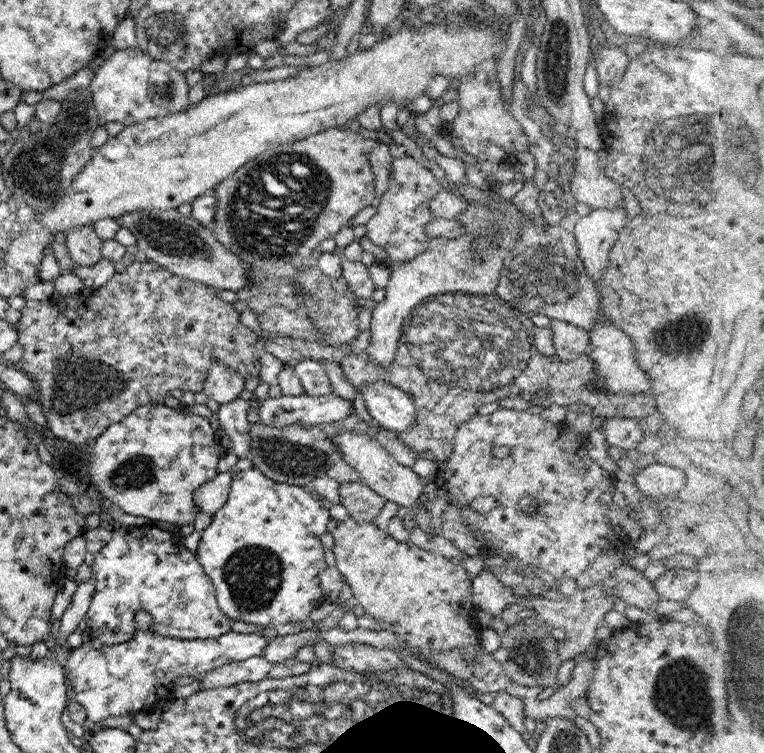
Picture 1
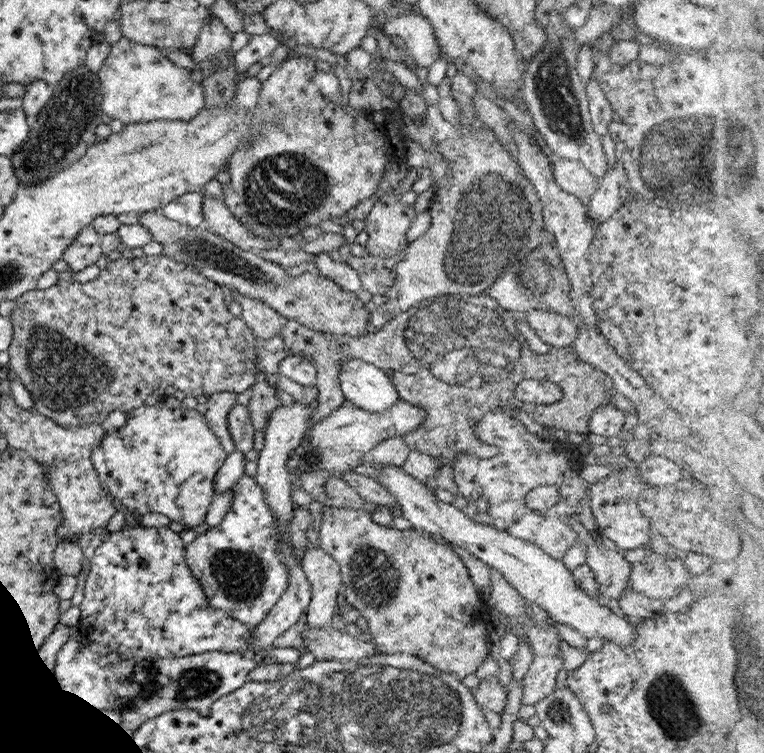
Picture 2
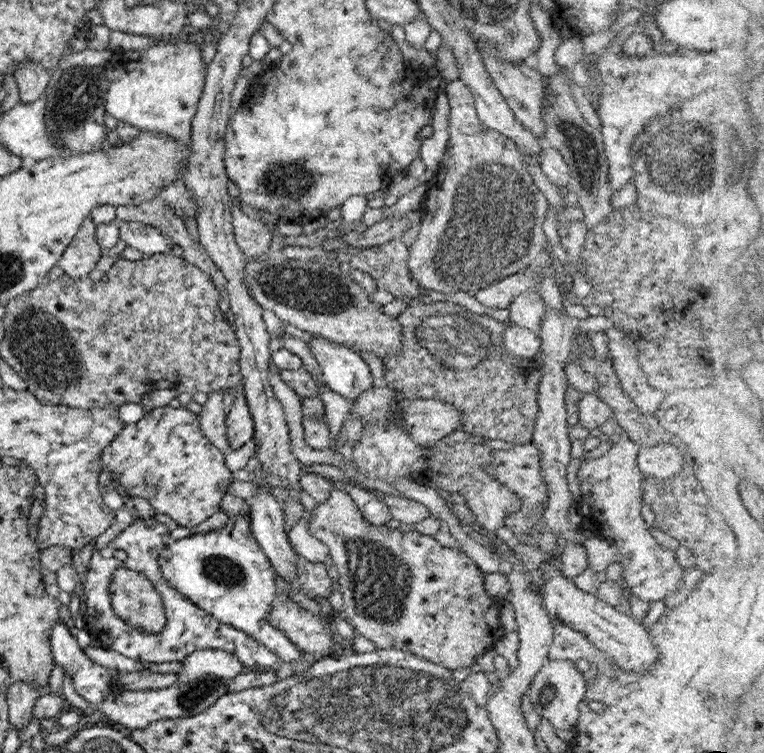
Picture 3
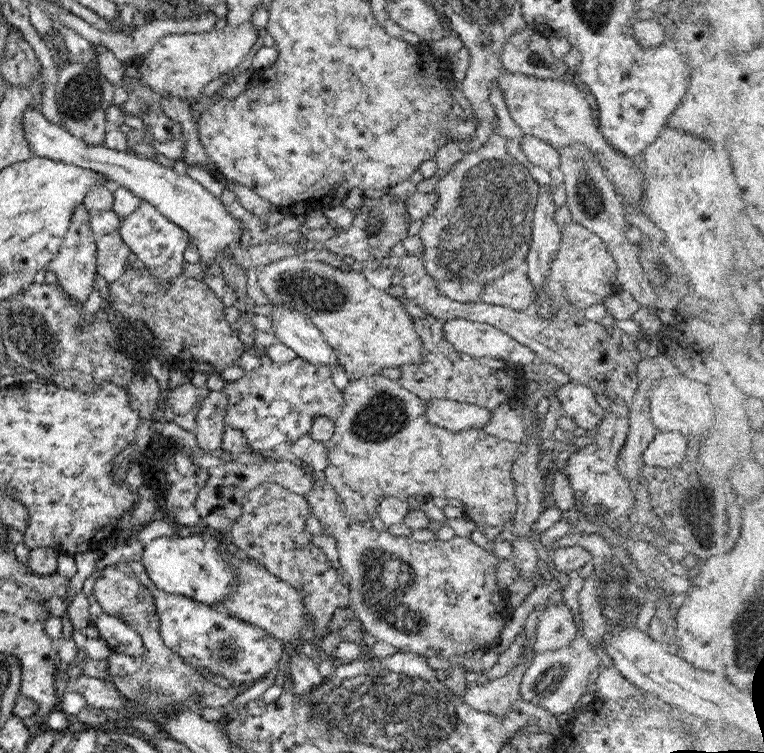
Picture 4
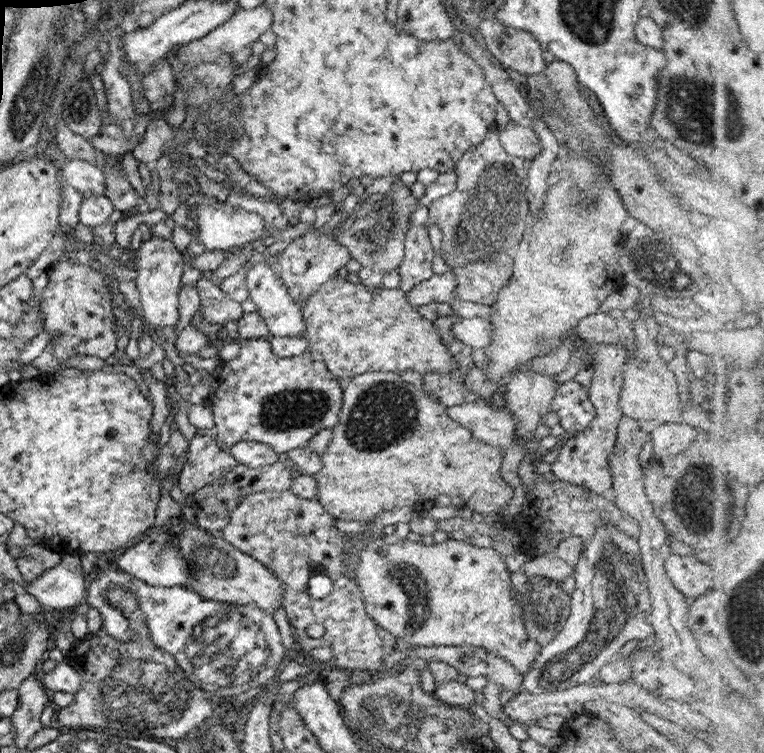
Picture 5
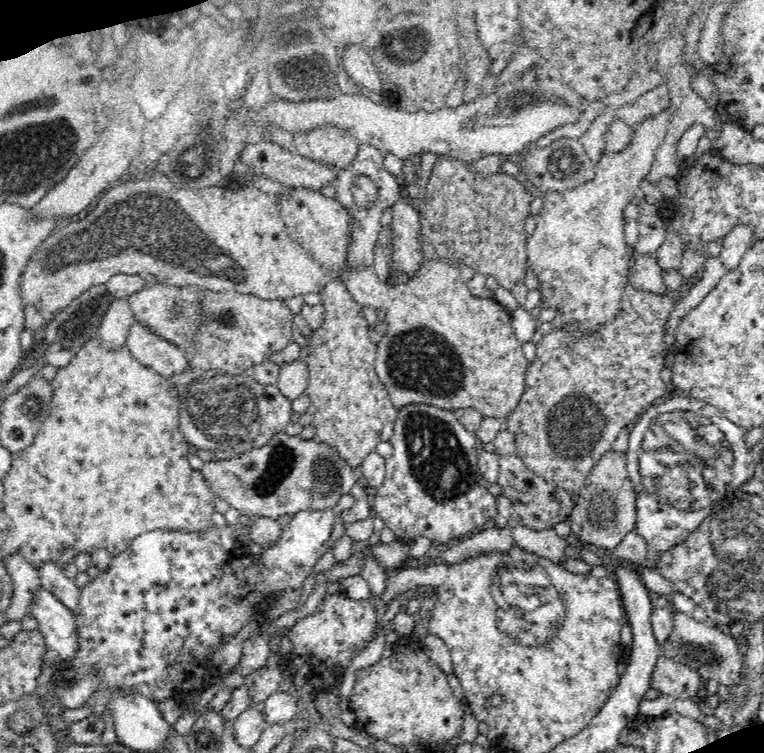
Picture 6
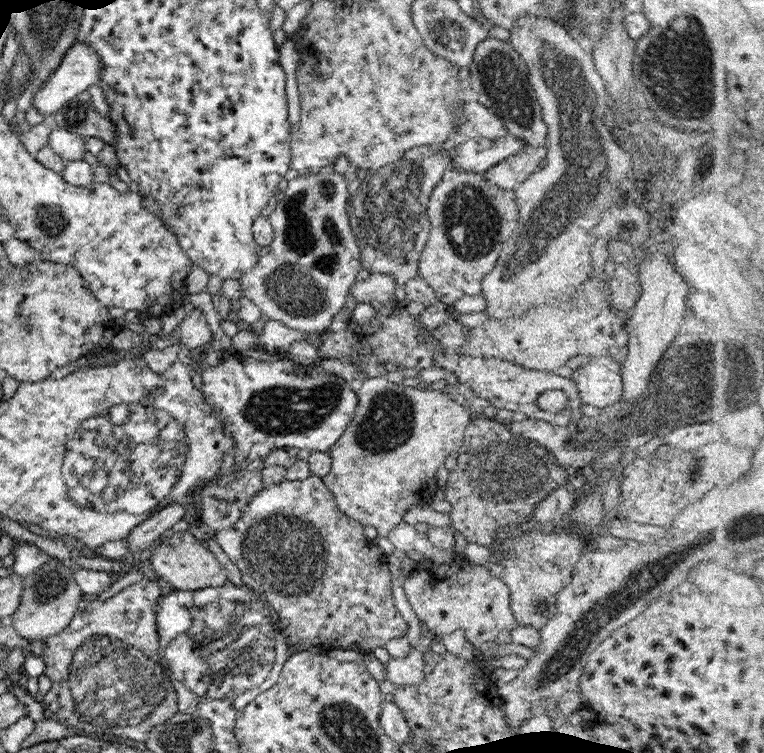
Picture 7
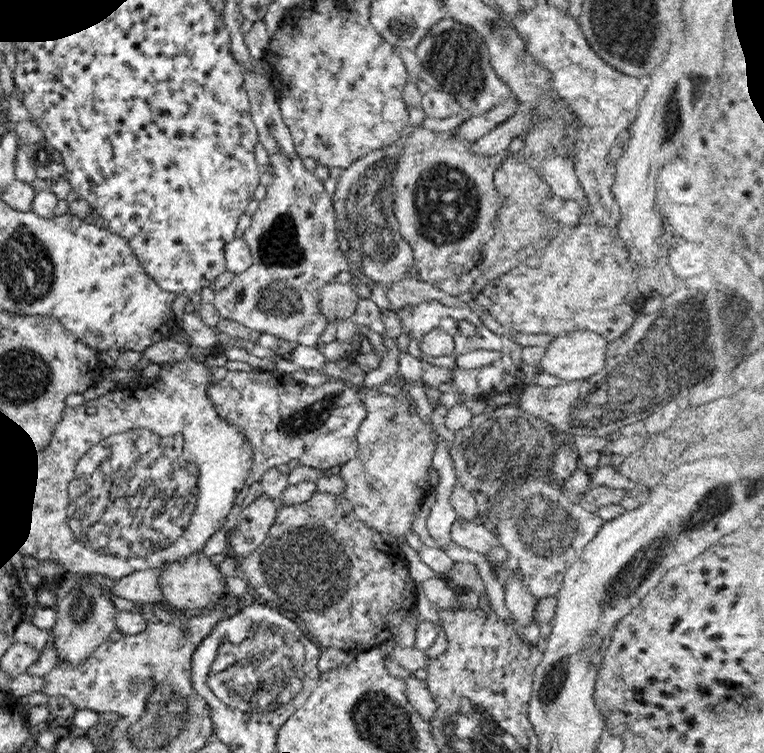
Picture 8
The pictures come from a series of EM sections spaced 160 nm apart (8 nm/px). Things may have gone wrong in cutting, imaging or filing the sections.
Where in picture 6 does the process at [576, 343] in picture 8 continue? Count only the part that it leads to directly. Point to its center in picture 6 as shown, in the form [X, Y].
[335, 147]

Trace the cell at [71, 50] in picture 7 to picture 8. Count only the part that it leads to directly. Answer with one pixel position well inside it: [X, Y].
[1, 160]

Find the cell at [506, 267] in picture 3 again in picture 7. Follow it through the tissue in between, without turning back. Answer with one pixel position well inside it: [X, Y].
[508, 174]

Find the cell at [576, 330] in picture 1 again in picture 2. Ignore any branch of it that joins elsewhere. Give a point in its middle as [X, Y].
[557, 331]

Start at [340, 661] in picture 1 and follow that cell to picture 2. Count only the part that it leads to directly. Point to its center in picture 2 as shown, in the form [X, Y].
[329, 643]

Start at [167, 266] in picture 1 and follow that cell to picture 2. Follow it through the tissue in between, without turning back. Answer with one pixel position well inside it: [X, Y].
[320, 304]

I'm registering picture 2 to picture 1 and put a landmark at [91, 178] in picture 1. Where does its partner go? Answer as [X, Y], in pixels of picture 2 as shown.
[91, 178]

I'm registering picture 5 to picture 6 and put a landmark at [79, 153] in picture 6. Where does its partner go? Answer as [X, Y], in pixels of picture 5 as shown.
[674, 139]

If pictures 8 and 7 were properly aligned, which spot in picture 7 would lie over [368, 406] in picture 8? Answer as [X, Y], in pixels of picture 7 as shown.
[364, 404]

